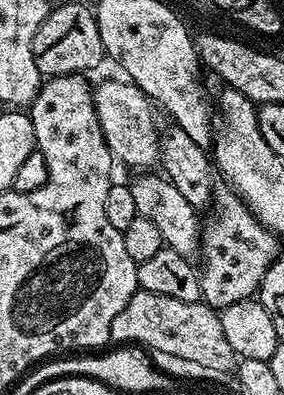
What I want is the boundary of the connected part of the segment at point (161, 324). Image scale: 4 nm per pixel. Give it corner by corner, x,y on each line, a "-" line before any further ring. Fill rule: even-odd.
137,290
130,302
122,306
122,314
114,318
112,340
124,346
137,344
148,350
162,350
163,353
210,366
221,374
231,373
238,363
236,352
230,342
226,342
217,309
203,302
178,302
178,298
162,298
162,294

